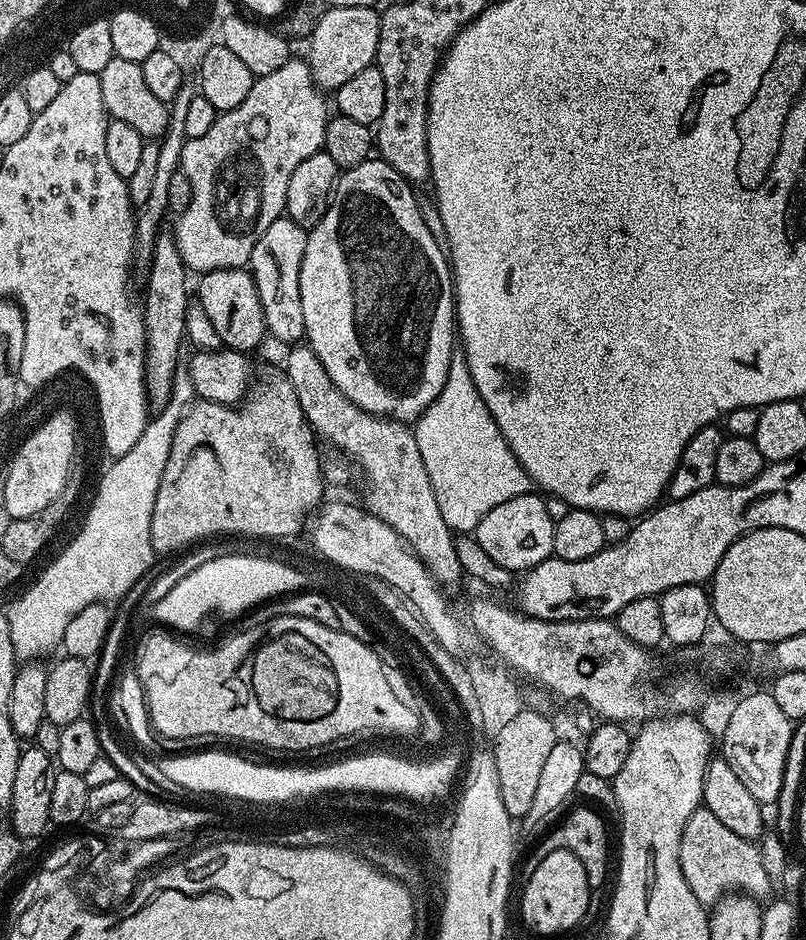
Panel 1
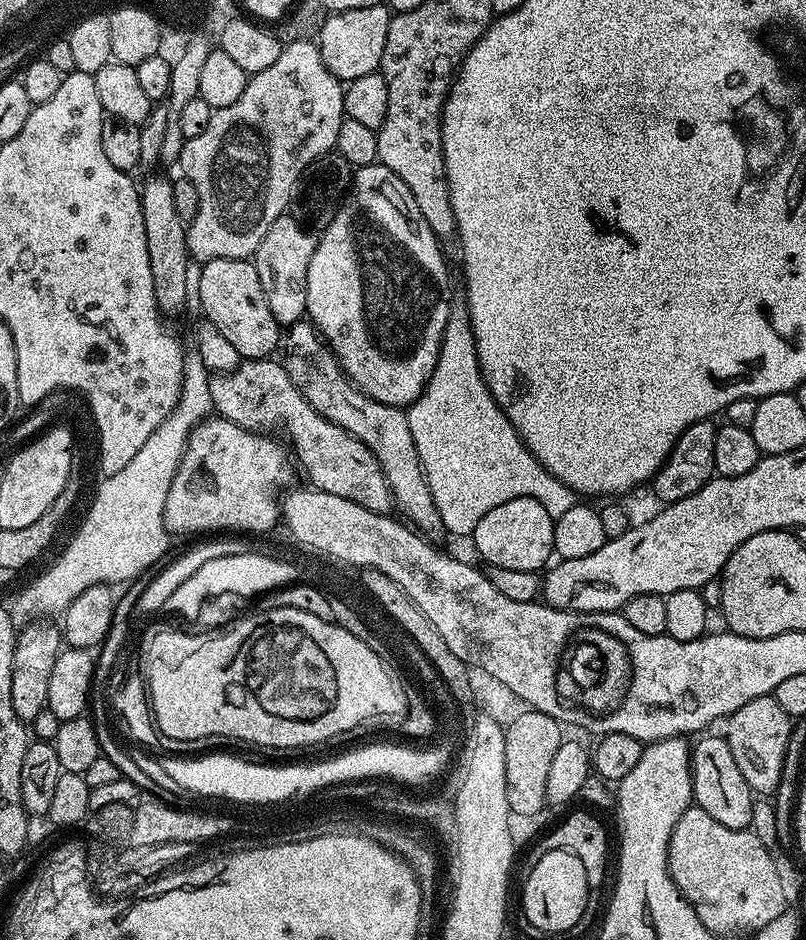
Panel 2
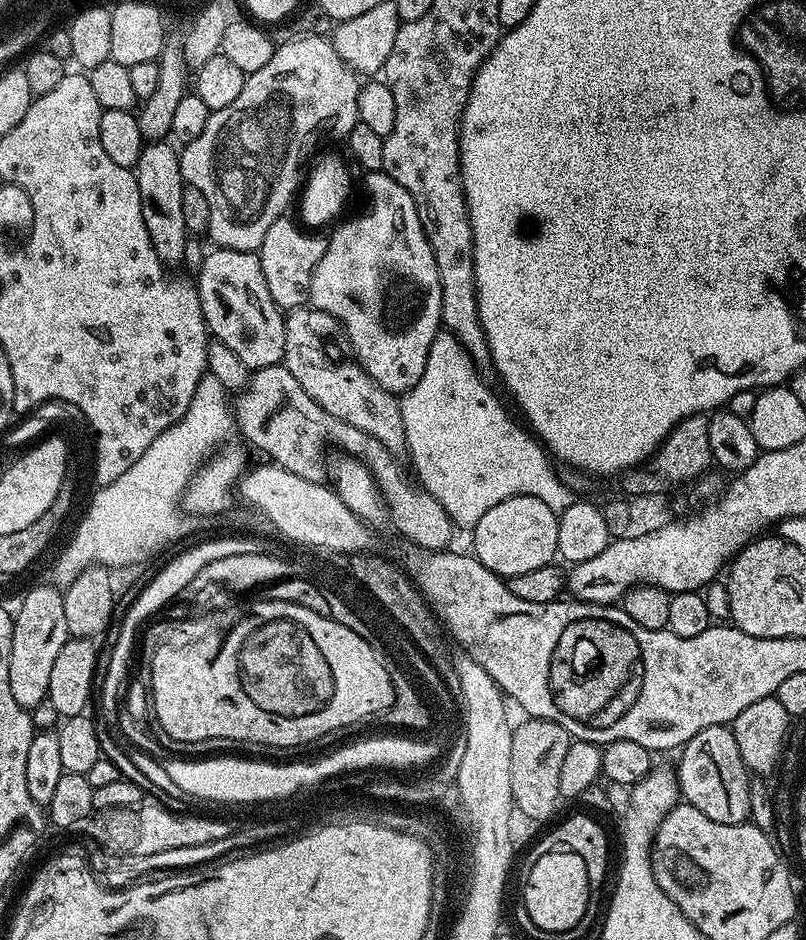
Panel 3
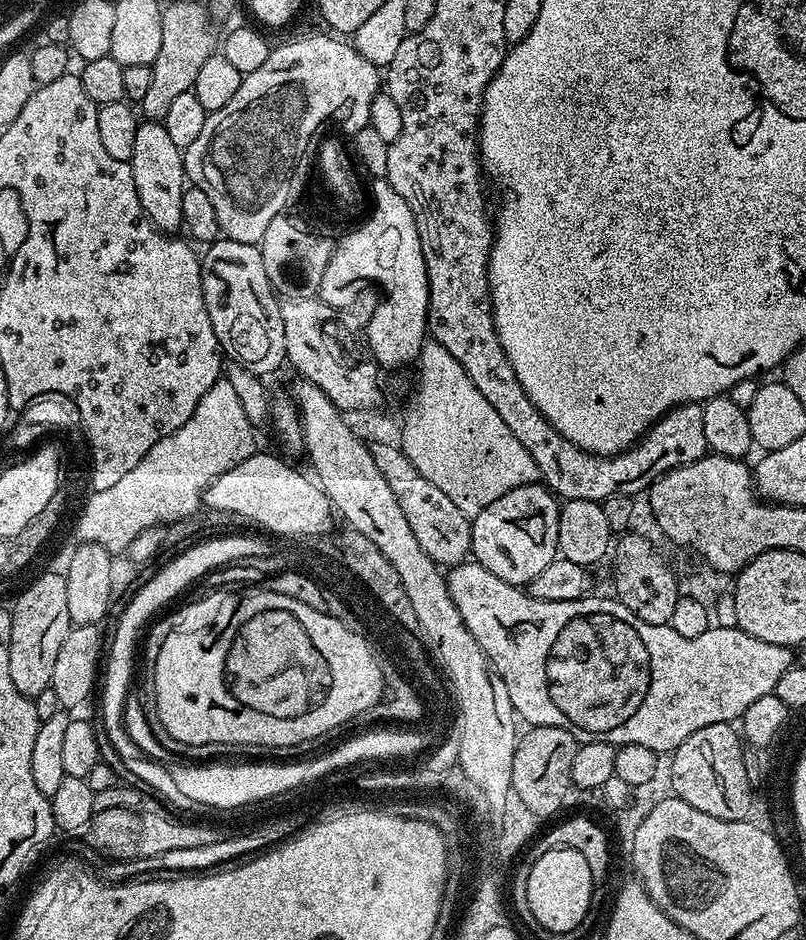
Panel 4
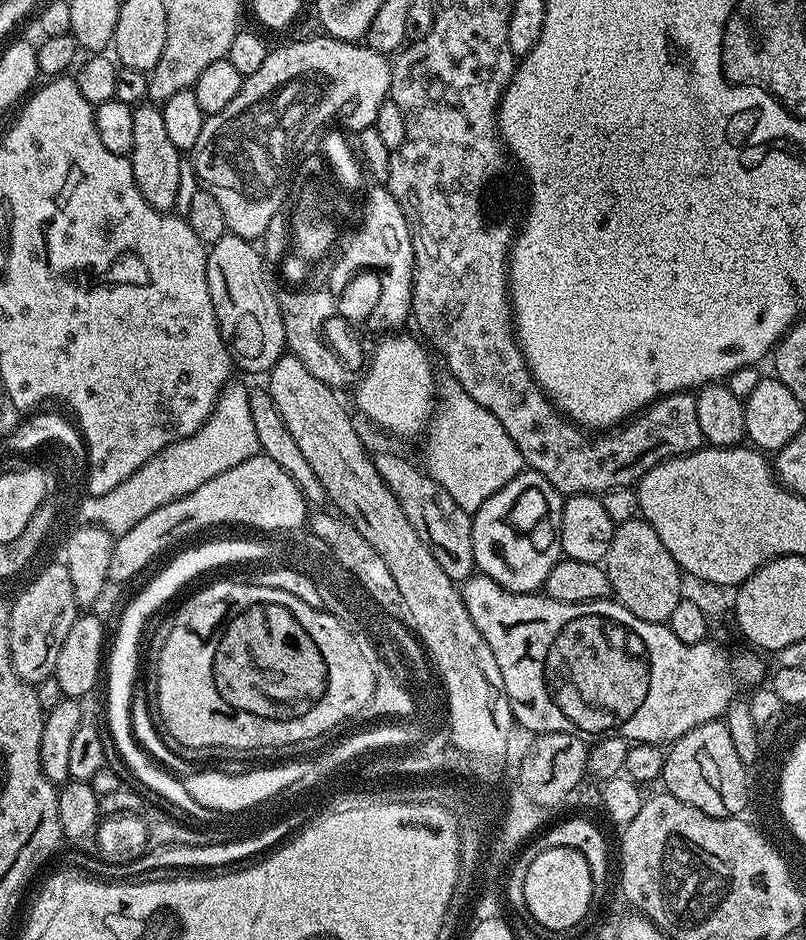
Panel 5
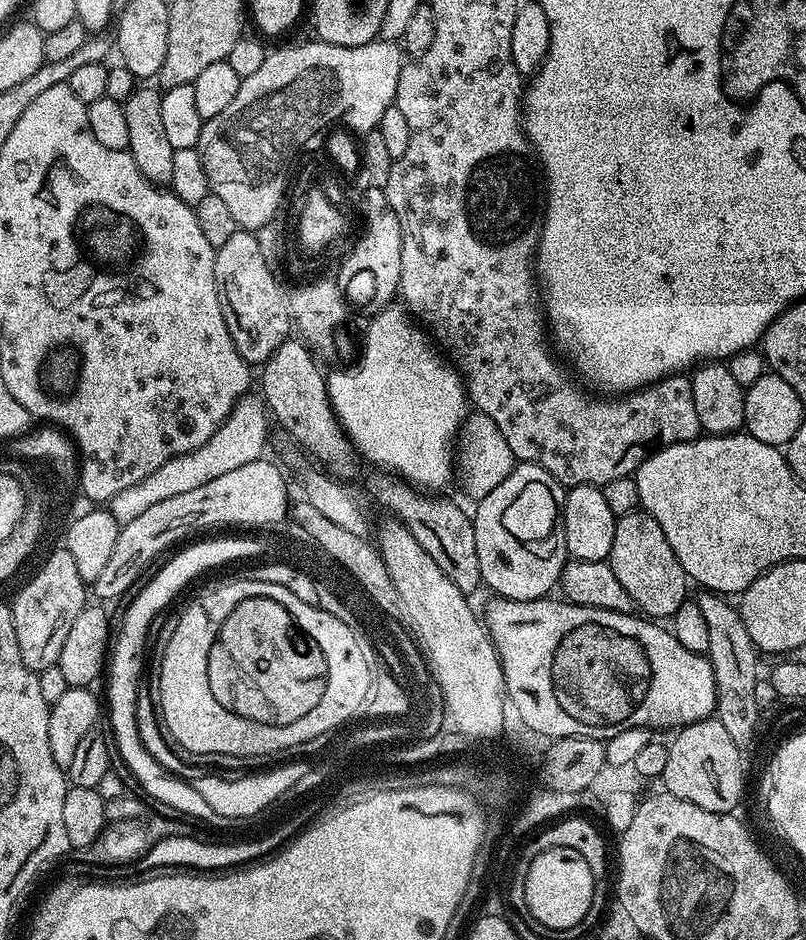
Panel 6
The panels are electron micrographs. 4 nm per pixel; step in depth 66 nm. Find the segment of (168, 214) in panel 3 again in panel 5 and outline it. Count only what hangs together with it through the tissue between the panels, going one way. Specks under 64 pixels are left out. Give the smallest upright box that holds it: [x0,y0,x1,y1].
[131,102,181,210]

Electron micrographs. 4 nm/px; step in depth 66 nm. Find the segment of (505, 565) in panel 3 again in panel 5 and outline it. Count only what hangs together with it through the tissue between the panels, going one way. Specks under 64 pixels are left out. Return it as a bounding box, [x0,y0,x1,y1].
[472,470,565,594]

